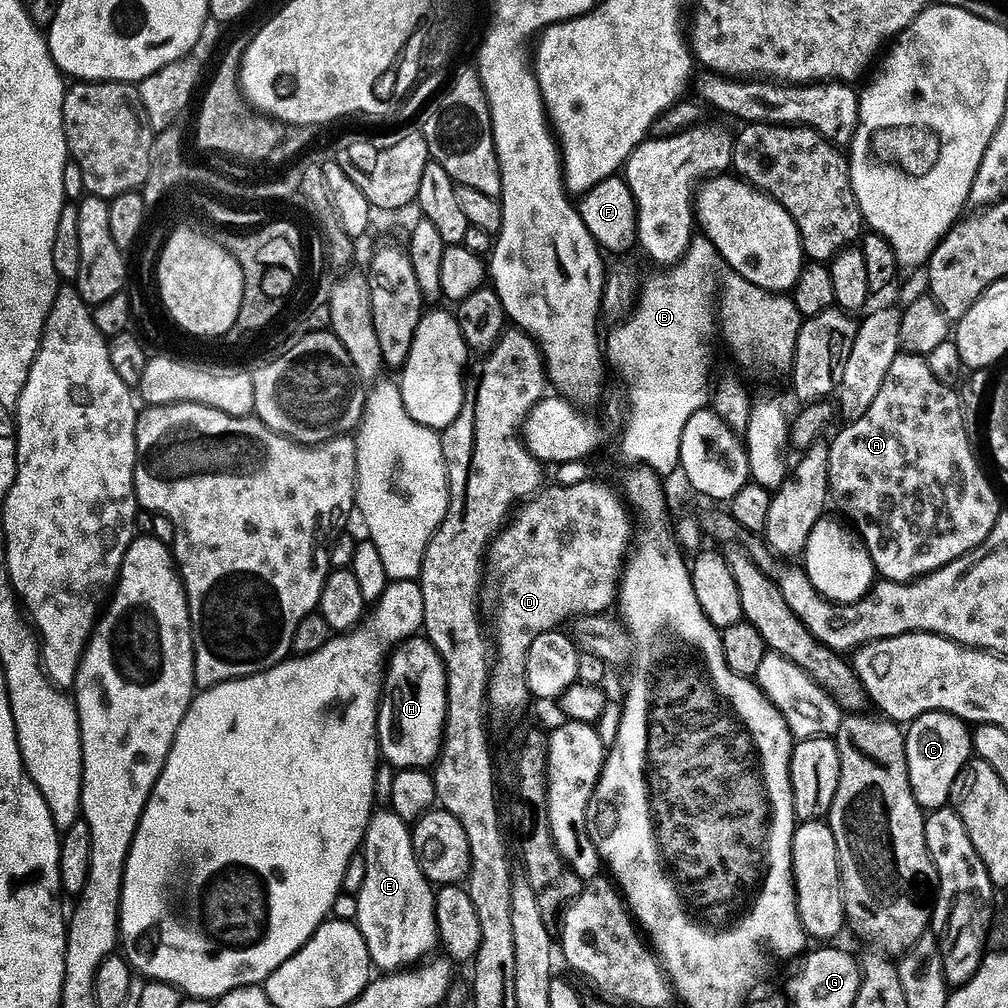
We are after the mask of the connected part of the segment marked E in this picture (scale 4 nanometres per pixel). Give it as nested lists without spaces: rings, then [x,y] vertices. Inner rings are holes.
[[[390,808],[373,811],[364,834],[363,856],[364,881],[361,882],[360,893],[356,896],[357,916],[354,916],[354,923],[360,929],[362,938],[366,938],[373,965],[381,973],[391,974],[427,961],[433,955],[431,952],[437,951],[440,942],[435,914],[437,889],[428,881],[416,858],[409,823]]]

